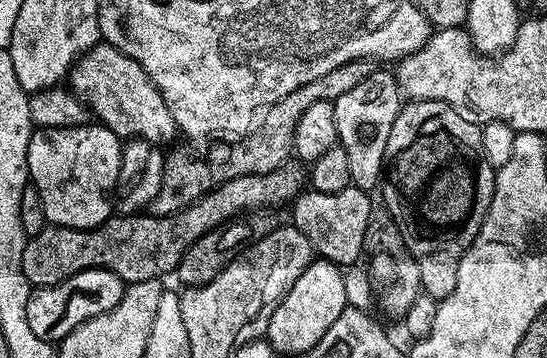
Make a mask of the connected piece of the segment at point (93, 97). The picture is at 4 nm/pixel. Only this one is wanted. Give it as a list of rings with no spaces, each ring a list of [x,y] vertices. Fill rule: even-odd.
[[[99,42],[79,57],[70,70],[68,87],[89,108],[91,117],[119,138],[137,138],[155,146],[166,146],[176,136],[172,110],[164,106],[160,90],[156,90],[139,64],[108,43]]]

